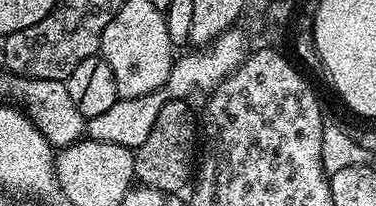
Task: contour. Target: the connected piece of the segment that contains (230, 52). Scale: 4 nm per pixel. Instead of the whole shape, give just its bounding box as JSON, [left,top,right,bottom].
[85,28,249,148]

